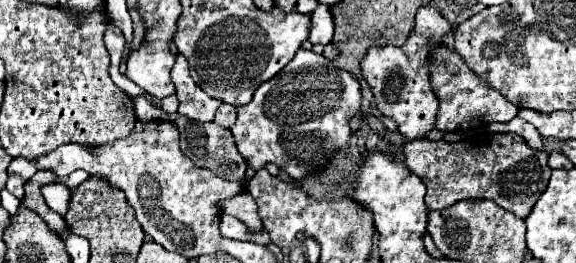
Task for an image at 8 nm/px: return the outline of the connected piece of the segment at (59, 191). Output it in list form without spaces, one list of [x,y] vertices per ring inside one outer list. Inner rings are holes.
[[[46,184],[42,186],[42,194],[44,200],[48,204],[48,208],[52,208],[58,214],[66,214],[68,210],[68,202],[70,202],[70,188],[64,184]]]

